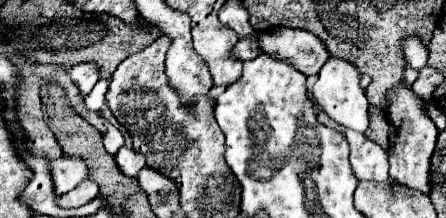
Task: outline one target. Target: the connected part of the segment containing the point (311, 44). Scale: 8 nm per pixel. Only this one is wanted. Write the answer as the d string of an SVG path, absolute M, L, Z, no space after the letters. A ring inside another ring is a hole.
M270 29L266 33L258 33L258 43L262 51L290 61L292 65L296 65L296 69L300 69L306 75L316 75L324 61L330 57L322 41L316 35L302 29Z

